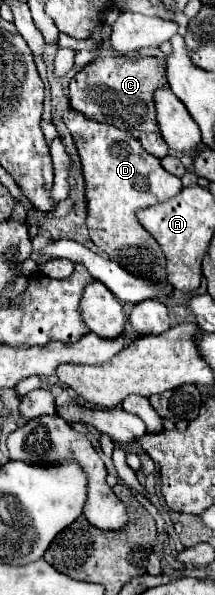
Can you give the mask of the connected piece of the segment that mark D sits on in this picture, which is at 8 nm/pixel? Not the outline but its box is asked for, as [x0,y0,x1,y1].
[62,108,182,280]

